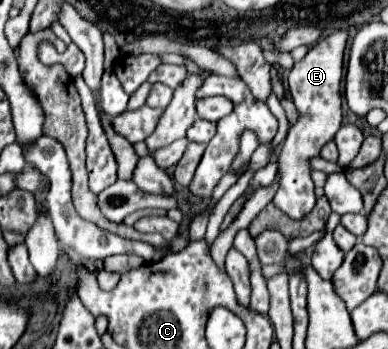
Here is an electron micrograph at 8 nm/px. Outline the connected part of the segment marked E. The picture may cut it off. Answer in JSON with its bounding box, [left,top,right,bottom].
[275,30,347,220]

